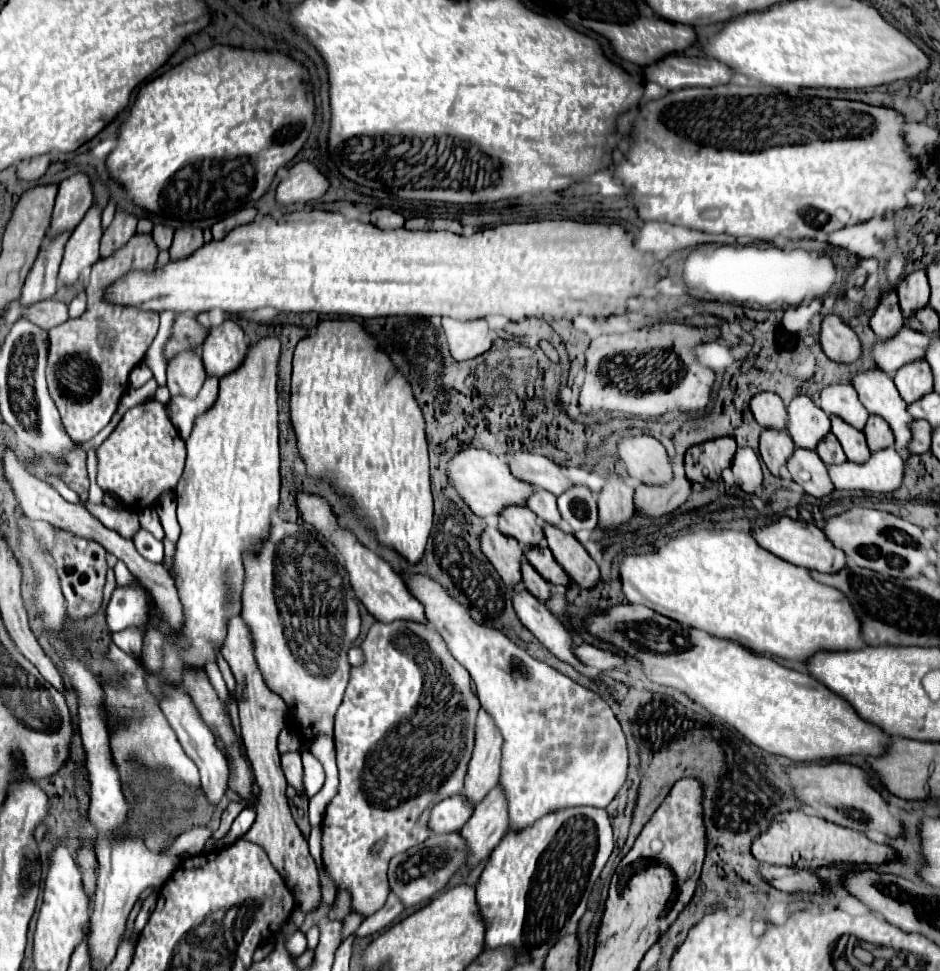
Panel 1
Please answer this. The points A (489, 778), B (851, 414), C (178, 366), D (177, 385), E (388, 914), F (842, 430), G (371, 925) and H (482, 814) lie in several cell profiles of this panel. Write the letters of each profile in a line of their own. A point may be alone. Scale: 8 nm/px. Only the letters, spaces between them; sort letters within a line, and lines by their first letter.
A
B
C D
E G
F
H

